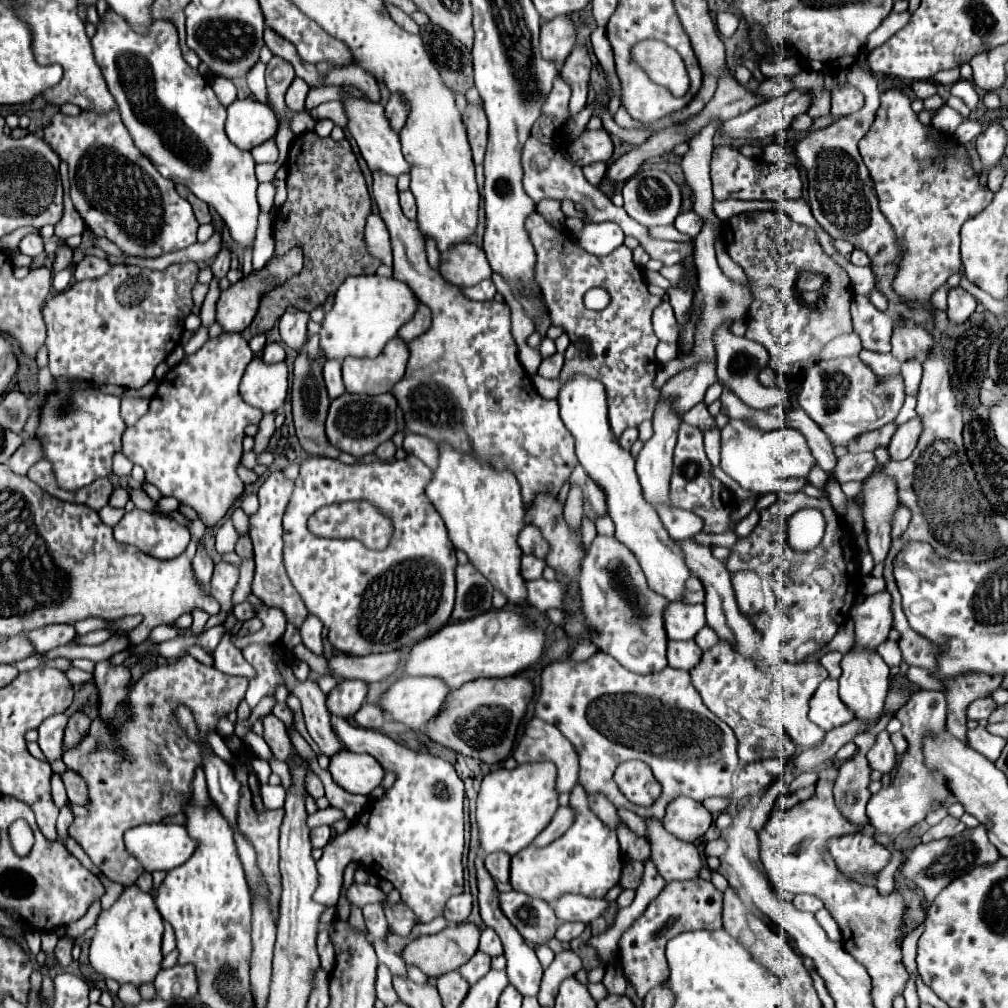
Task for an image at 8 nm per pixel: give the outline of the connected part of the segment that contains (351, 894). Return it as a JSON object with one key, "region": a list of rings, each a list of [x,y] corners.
{"region":[[[352,883],[346,891],[346,899],[348,899],[348,903],[352,903],[356,907],[364,907],[366,903],[376,903],[376,901],[384,903],[384,893],[382,893],[382,889],[368,885],[368,883],[366,885]]]}

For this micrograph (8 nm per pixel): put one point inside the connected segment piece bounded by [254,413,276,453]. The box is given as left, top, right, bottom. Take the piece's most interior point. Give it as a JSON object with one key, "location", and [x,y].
{"location":[266,427]}

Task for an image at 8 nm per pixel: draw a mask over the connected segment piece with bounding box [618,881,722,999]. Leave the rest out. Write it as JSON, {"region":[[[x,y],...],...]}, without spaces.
{"region":[[[670,881],[670,883],[666,883],[666,887],[660,891],[660,895],[650,901],[646,911],[622,933],[622,937],[618,941],[618,955],[620,955],[622,969],[624,969],[624,977],[634,987],[638,999],[644,999],[650,989],[666,983],[666,979],[668,979],[668,963],[664,957],[666,943],[684,931],[696,931],[696,929],[712,929],[712,931],[722,929],[722,893],[708,881]]]}

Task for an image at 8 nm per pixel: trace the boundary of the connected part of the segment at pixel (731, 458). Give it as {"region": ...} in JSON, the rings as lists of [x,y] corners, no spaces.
{"region":[[[730,419],[722,429],[722,451],[720,451],[720,467],[732,477],[742,489],[752,491],[756,495],[776,491],[776,481],[788,477],[808,477],[810,467],[814,465],[814,457],[806,445],[806,439],[800,431],[782,427],[774,431],[760,431],[752,423],[742,419]]]}

